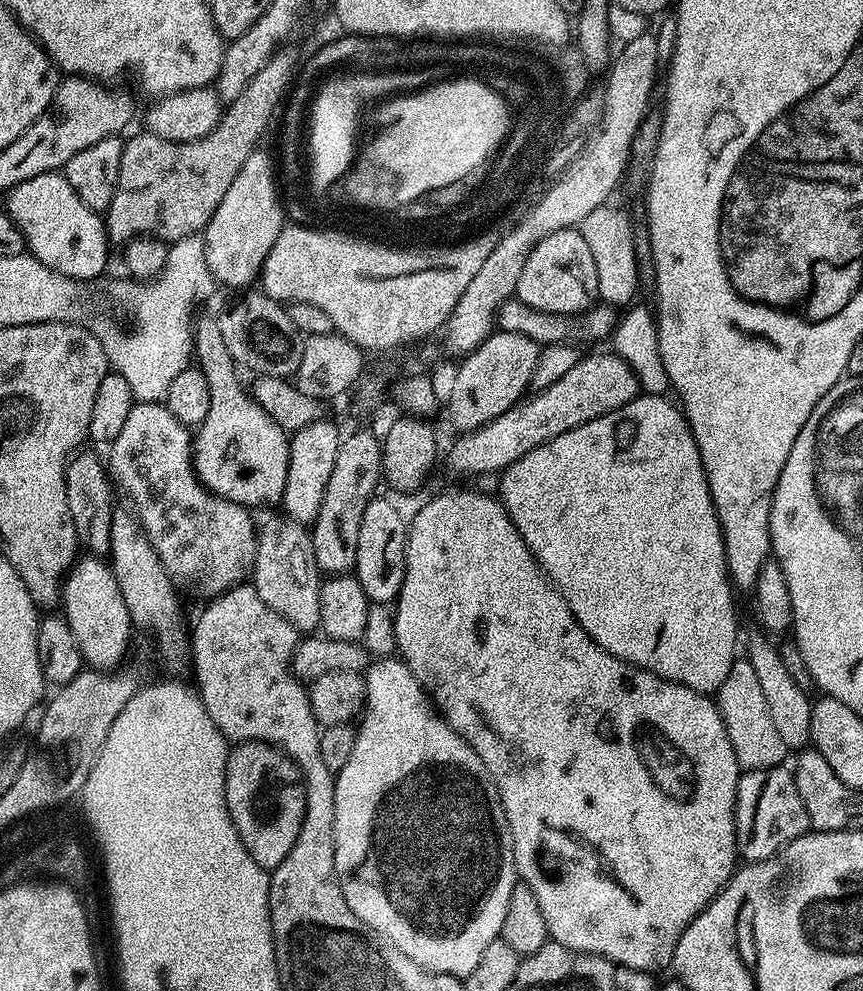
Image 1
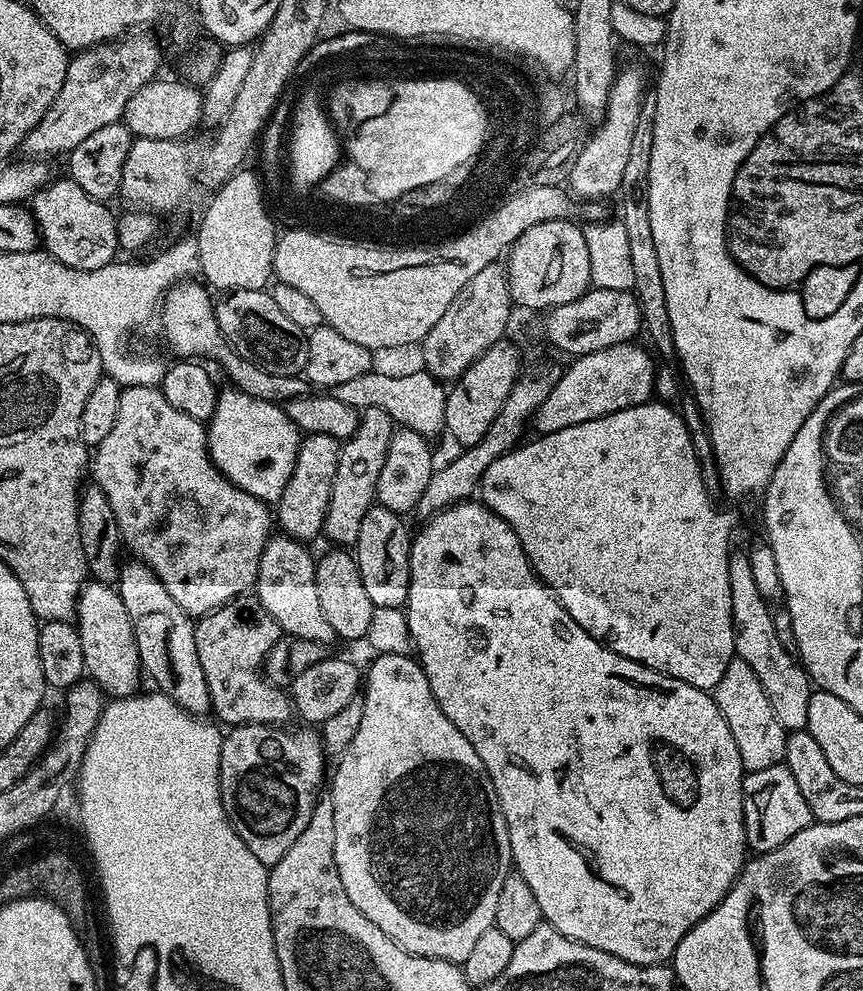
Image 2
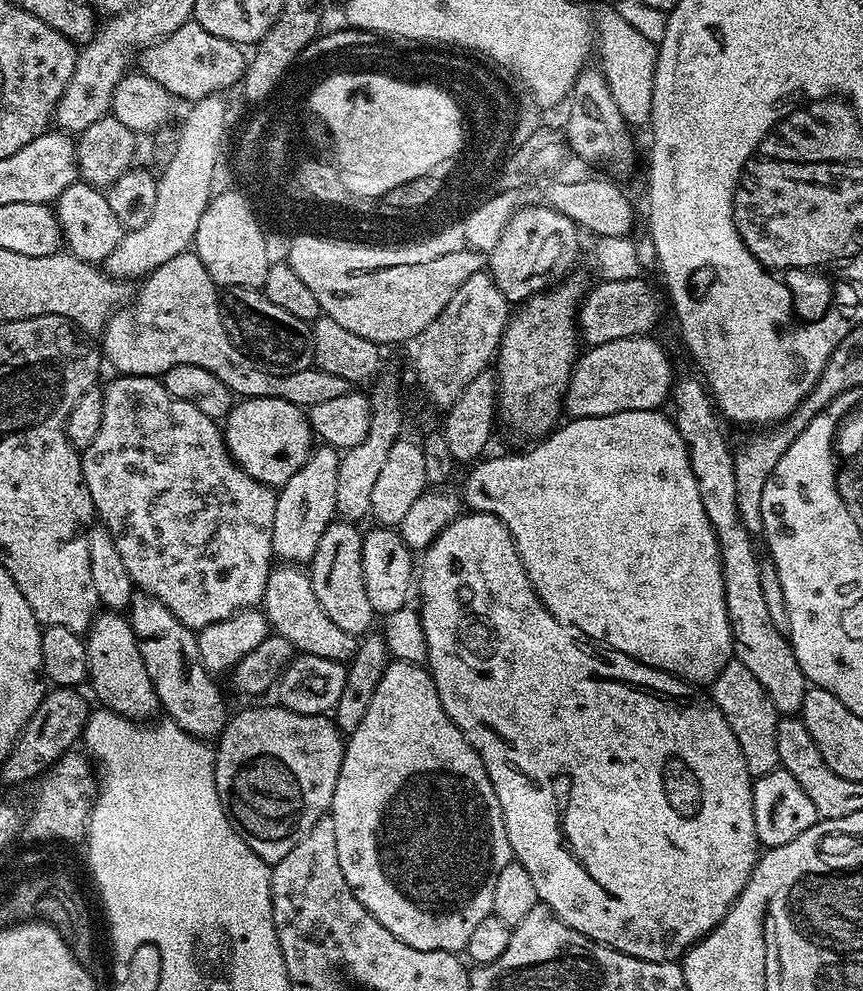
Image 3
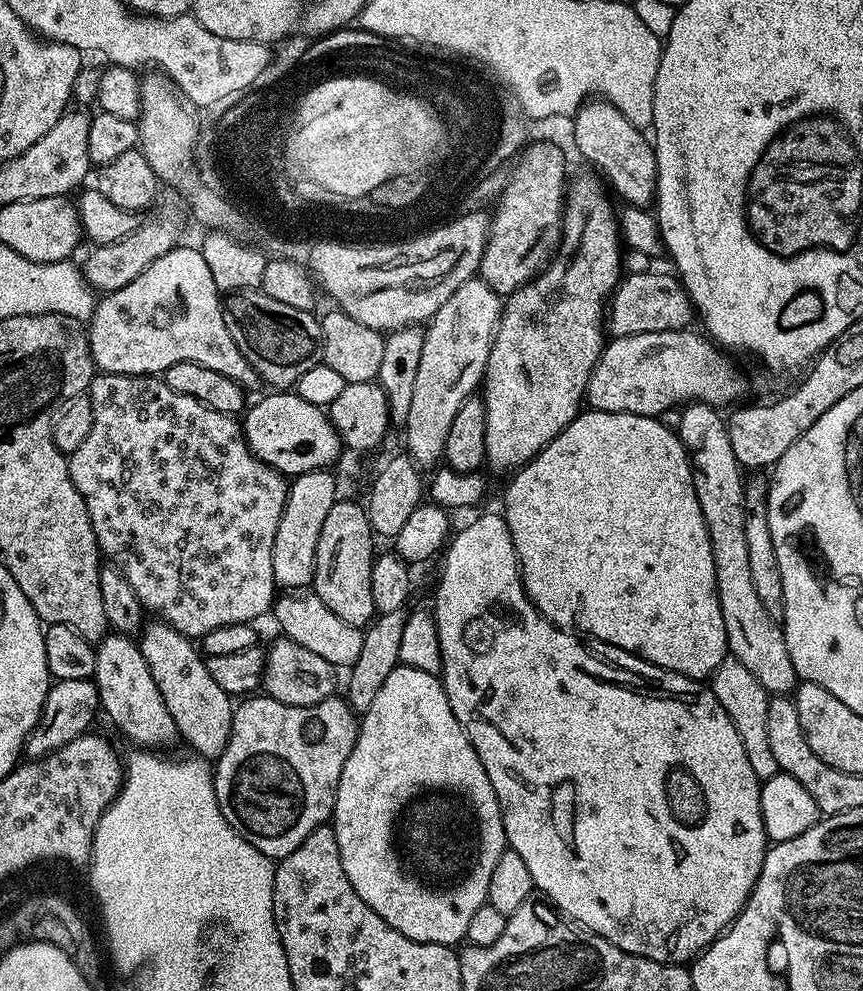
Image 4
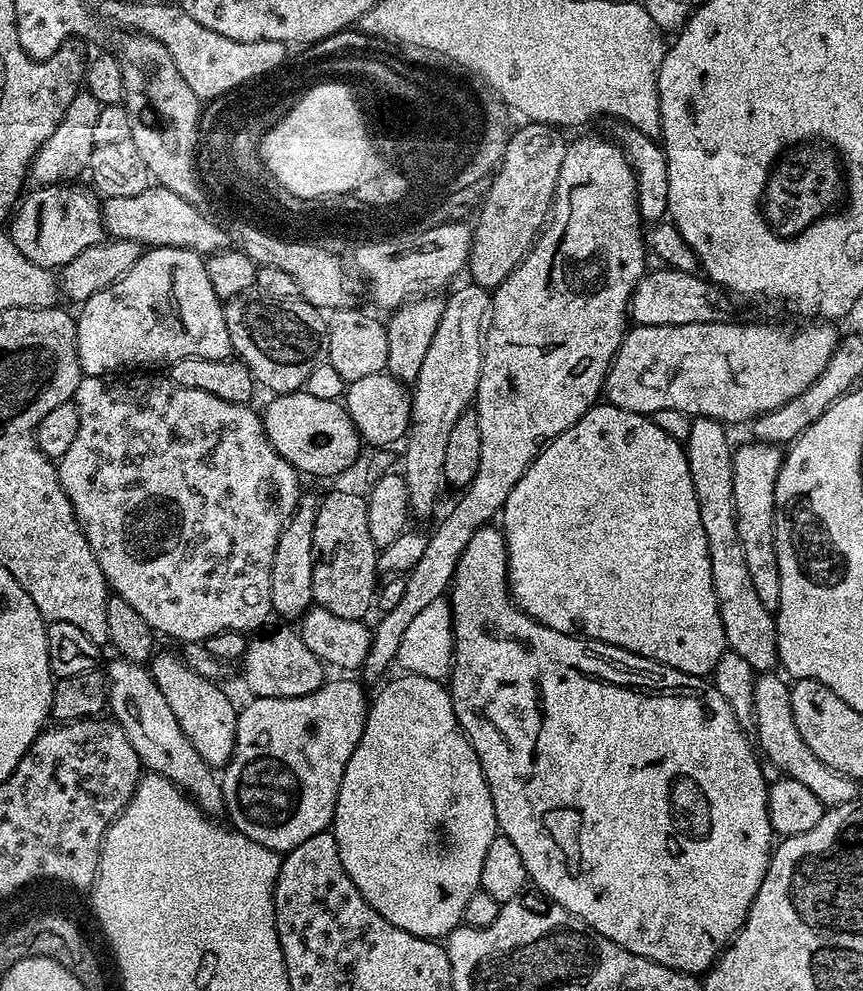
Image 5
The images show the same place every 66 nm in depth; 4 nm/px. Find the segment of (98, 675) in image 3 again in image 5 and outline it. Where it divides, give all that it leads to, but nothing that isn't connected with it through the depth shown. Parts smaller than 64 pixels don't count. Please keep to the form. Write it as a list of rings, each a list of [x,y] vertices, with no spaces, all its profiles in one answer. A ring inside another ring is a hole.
[[[119,663],[106,668],[110,716],[119,722],[130,738],[130,746],[134,746],[143,767],[157,776],[168,777],[170,783],[175,784],[181,792],[190,794],[201,808],[223,809],[224,792],[220,789],[217,773],[208,767],[205,760],[200,759],[198,750],[190,746],[190,738],[182,734],[182,726],[178,726],[174,710],[170,710],[162,690],[158,690],[153,682],[151,671],[146,670],[144,664]]]

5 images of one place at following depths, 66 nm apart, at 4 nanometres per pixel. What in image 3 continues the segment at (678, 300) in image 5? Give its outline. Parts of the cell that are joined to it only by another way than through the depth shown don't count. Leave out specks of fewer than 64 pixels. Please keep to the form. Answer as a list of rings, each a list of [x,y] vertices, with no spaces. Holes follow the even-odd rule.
[[[628,278],[625,281],[601,279],[587,291],[580,302],[578,335],[585,345],[614,342],[614,338],[647,336],[660,320],[660,296],[644,281],[644,278]]]

